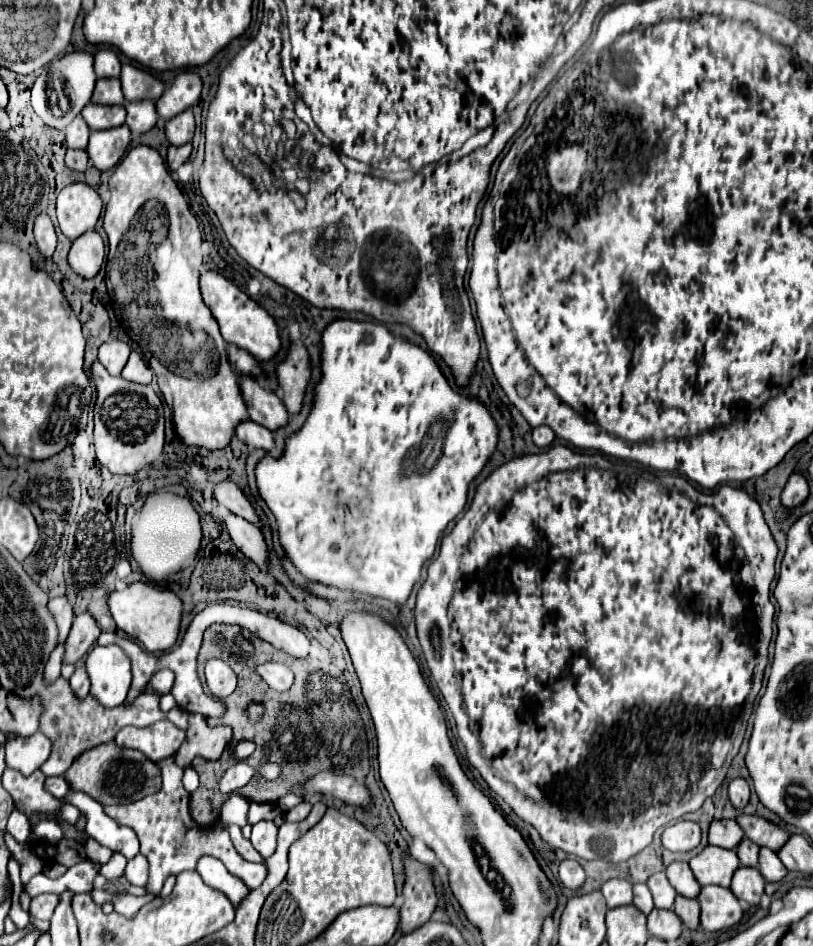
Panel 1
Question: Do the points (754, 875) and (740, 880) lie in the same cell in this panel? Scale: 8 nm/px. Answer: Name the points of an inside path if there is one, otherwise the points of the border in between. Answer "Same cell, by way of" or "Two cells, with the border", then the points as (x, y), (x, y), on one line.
Same cell, by way of (746, 873)

